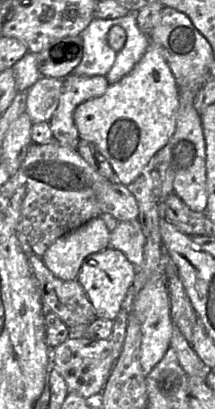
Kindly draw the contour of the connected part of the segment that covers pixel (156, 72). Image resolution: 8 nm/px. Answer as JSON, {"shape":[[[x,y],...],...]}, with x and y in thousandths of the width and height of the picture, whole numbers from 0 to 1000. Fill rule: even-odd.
{"shape":[[[698,103],[656,147],[591,183],[507,205],[470,235],[363,257],[340,286],[372,340],[442,350],[526,408],[535,438],[595,455],[698,408],[721,374],[809,328],[828,259],[814,186],[735,115]]]}

